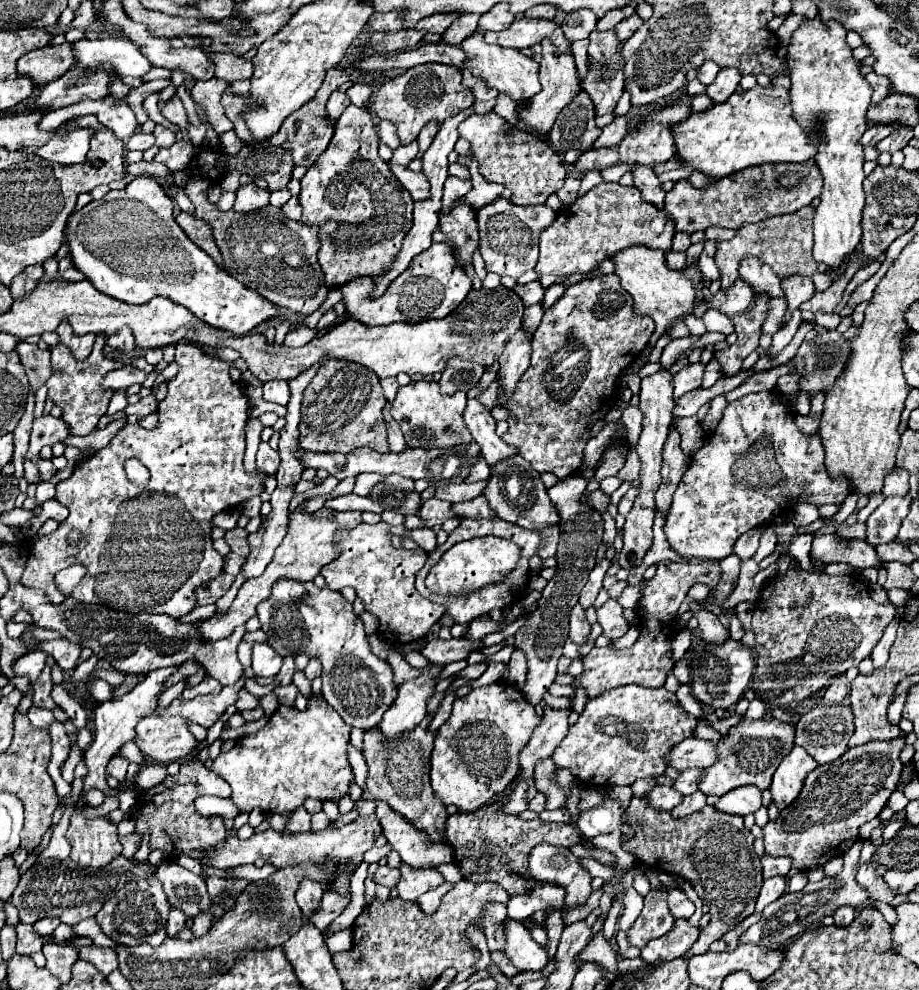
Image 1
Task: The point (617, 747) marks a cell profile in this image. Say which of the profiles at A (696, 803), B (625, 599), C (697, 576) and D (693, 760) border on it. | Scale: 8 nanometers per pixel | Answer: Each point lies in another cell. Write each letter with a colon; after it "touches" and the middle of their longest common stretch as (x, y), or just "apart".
A: apart
B: apart
C: touches (627, 684)
D: touches (674, 746)

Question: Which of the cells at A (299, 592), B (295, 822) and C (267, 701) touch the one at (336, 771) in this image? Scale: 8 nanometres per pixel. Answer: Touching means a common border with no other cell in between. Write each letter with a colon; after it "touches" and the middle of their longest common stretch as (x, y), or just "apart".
A: touches (335, 710)
B: touches (295, 809)
C: touches (274, 712)

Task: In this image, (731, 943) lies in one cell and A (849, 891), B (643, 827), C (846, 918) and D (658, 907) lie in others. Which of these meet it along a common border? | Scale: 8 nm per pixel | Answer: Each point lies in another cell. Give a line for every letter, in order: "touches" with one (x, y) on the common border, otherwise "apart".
A: touches (748, 928)
B: touches (729, 931)
C: apart
D: apart

